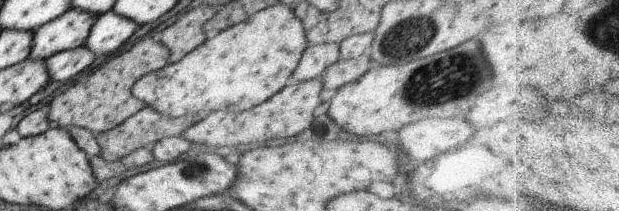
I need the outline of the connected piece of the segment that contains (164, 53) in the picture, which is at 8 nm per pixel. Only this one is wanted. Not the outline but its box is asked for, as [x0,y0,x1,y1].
[47,38,169,134]

